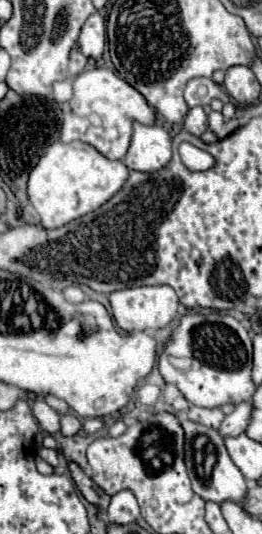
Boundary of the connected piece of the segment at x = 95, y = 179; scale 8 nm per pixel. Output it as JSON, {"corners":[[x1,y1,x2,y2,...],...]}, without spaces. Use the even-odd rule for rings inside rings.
{"corners":[[55,142,31,170,27,194,31,206,41,218,43,228,59,228,103,206,113,194,121,190,127,176,129,170,121,160,105,158,87,142]]}

